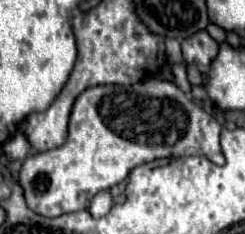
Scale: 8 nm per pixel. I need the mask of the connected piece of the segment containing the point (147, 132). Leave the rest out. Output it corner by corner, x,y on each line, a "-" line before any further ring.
143,79
135,85
97,85
85,89
71,111
69,121
69,137
67,141
51,151
45,153
31,153
21,167
19,183
25,191
25,199
29,209
43,217
59,217
71,211
87,209
89,201
101,193
111,189
113,185
127,179
133,167
141,163
149,163
163,157
185,157
185,155
199,155
207,157
215,163
215,145
219,143
219,125
217,121
207,115
201,107
197,107
191,97
183,93
173,81
167,79

